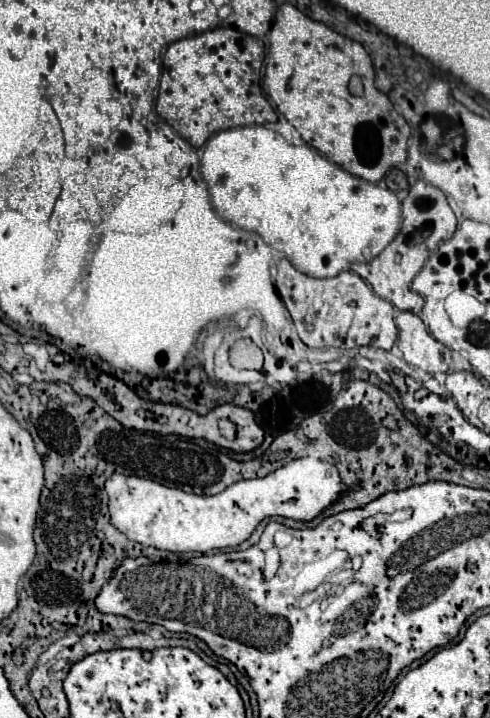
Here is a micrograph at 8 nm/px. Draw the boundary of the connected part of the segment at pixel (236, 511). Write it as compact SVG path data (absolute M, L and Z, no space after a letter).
M292 460L284 468L254 480L240 480L214 496L186 494L138 476L112 474L106 480L110 524L130 540L170 552L212 552L248 540L254 528L270 516L310 522L346 492L336 466L316 460Z

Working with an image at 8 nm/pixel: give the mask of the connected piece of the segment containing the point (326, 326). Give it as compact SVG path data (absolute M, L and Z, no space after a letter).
M288 260L278 264L276 288L282 296L300 340L310 348L360 348L374 346L390 350L396 342L398 330L394 324L394 308L390 302L374 296L364 280L354 272L340 272L334 278L312 278L298 272Z

